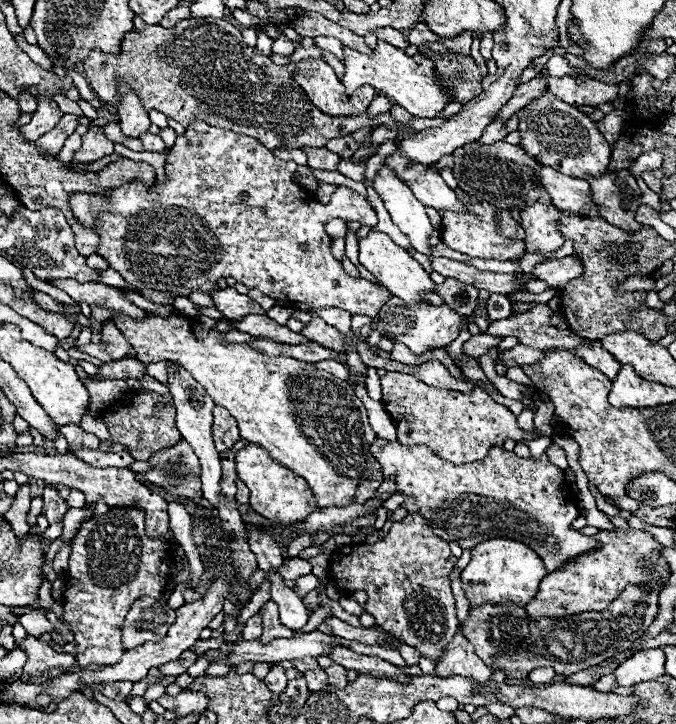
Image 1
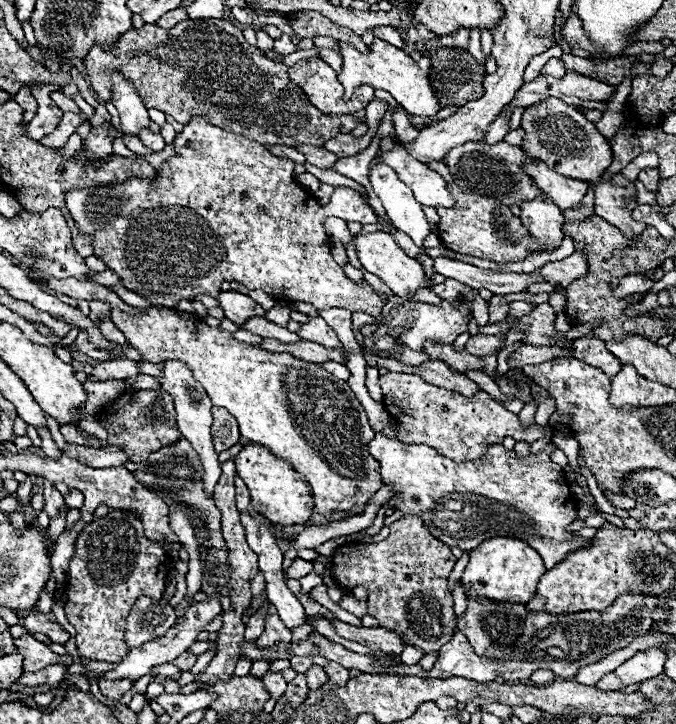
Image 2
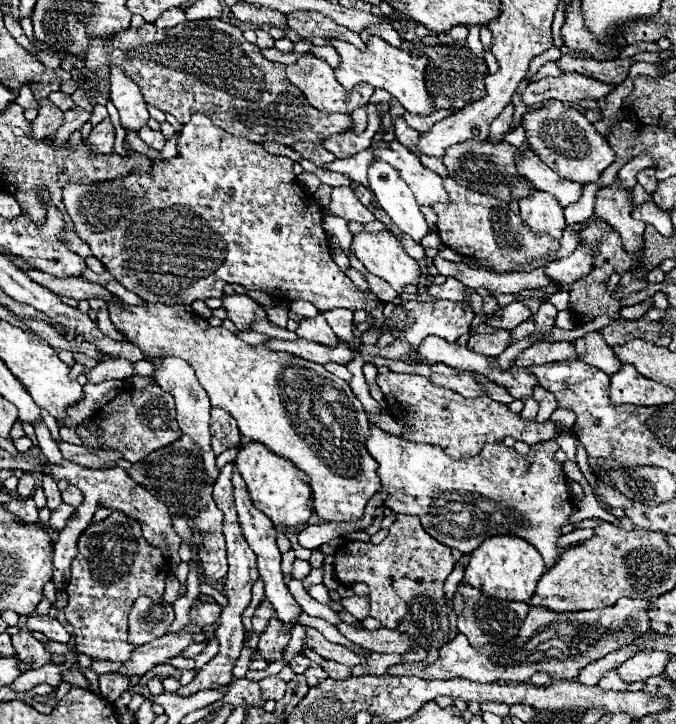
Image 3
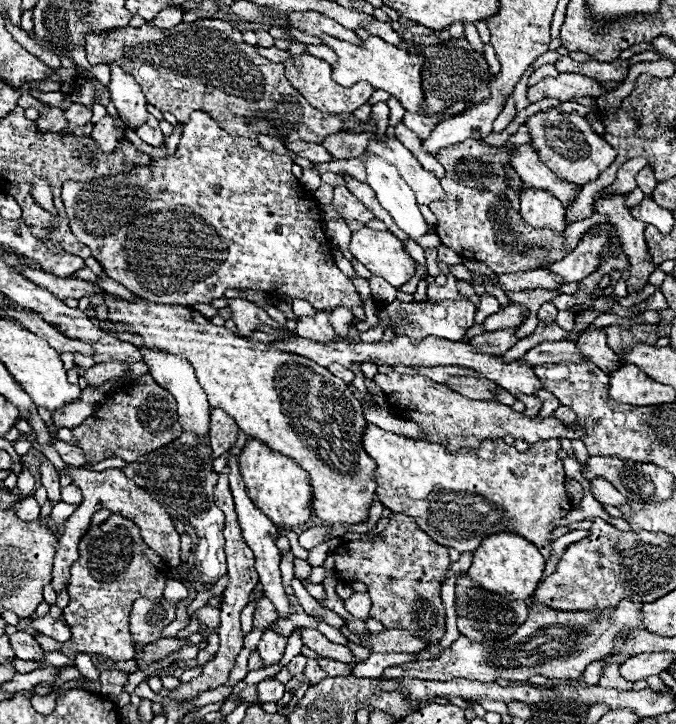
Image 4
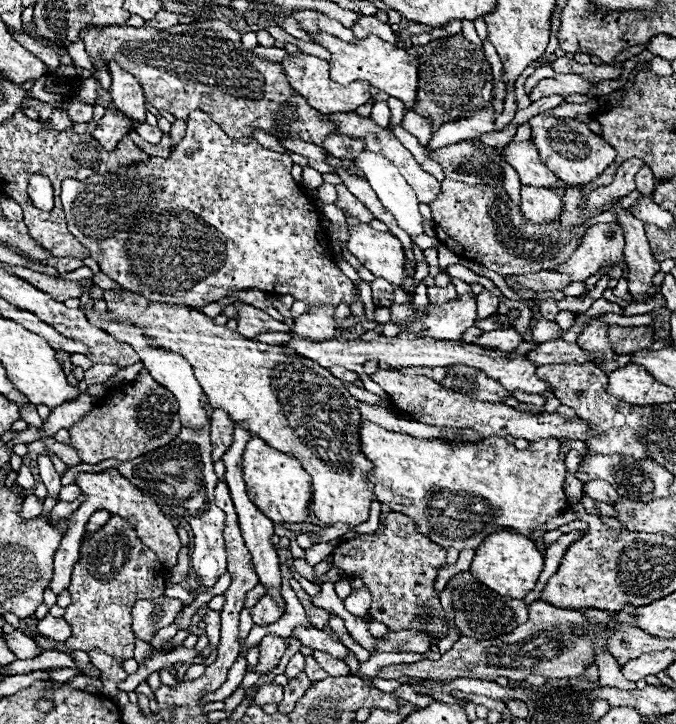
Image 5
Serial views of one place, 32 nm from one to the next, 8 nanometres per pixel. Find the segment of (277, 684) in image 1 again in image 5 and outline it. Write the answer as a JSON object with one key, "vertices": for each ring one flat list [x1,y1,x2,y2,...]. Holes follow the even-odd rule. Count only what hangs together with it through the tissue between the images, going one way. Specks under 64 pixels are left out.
{"vertices":[[266,684,266,686,262,686,262,688,256,692,254,704,258,704,258,706,264,706,264,704,274,704,274,706,278,706,280,700,282,700,282,692,284,692,282,686]]}

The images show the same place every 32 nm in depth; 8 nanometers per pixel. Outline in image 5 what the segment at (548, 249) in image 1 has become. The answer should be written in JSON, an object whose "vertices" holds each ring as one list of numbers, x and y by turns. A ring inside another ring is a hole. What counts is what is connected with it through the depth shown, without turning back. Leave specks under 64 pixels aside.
{"vertices":[[522,186,522,214,526,220,546,224,556,222,562,210,562,196,552,188]]}

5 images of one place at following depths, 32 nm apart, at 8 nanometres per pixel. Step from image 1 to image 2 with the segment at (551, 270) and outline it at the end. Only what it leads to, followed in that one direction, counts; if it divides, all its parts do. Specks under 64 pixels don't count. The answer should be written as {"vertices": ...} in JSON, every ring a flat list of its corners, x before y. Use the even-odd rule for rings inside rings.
{"vertices":[[576,250,564,260,544,264,540,272,546,278,546,282,554,284,556,288,566,288,568,284,572,284,572,280,578,280,588,272,588,256,584,250]]}

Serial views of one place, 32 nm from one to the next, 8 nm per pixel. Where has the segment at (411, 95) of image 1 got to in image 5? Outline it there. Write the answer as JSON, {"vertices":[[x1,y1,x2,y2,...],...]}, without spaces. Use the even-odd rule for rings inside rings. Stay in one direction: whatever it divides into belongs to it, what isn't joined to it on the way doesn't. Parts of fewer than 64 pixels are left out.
{"vertices":[[316,32,316,34,310,34,310,38,332,54,330,78,334,82,346,86,354,80,366,80,372,86,376,86,378,90,384,90,390,96,402,100,406,104,406,108,412,110,414,100,416,100,416,84,418,84,418,60,414,56,410,56,406,50,396,48,390,42,384,42,374,34,358,40,356,44,348,44,340,38,328,36,328,32]]}

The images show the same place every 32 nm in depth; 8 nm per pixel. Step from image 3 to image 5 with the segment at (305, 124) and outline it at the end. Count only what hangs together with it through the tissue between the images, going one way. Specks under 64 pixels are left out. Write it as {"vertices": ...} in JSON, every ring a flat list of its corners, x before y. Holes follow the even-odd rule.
{"vertices":[[198,20,192,24,176,24,164,32,148,26,84,28,82,40,86,44,90,60,94,60,98,54,102,54,106,62,116,60,124,70,136,76,152,106,156,106,158,110,166,110,180,120,186,120,192,110,202,110,232,138,252,136,256,128,262,128,264,132,278,138,300,138,312,144,324,142,324,138,332,134,336,128,332,122,322,122,320,114,290,88,280,64,254,58,250,50,242,48,240,34,222,20]]}

